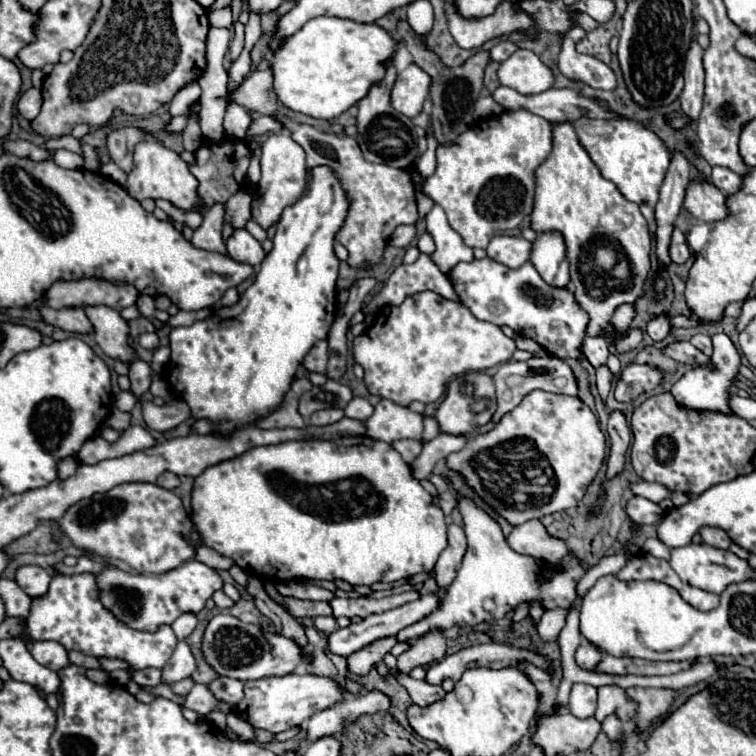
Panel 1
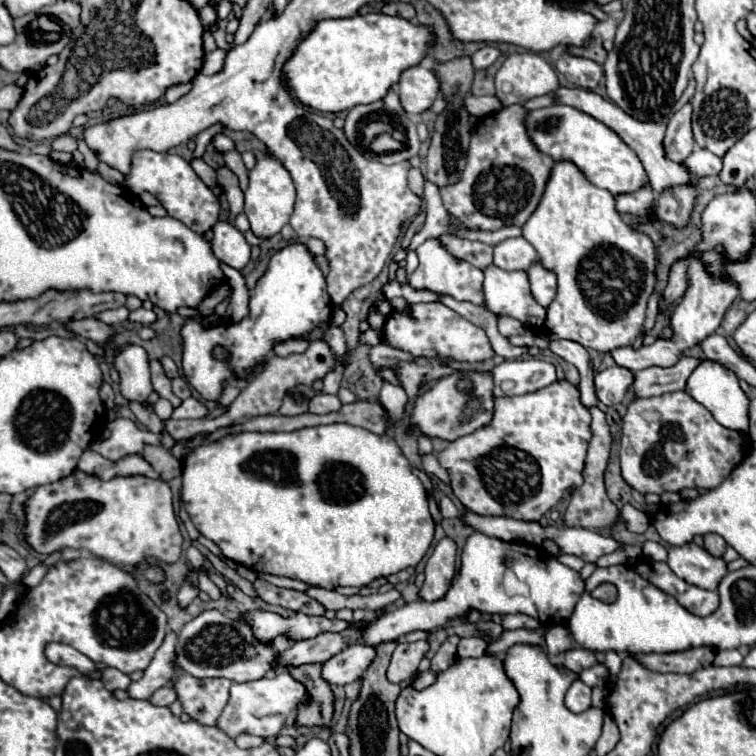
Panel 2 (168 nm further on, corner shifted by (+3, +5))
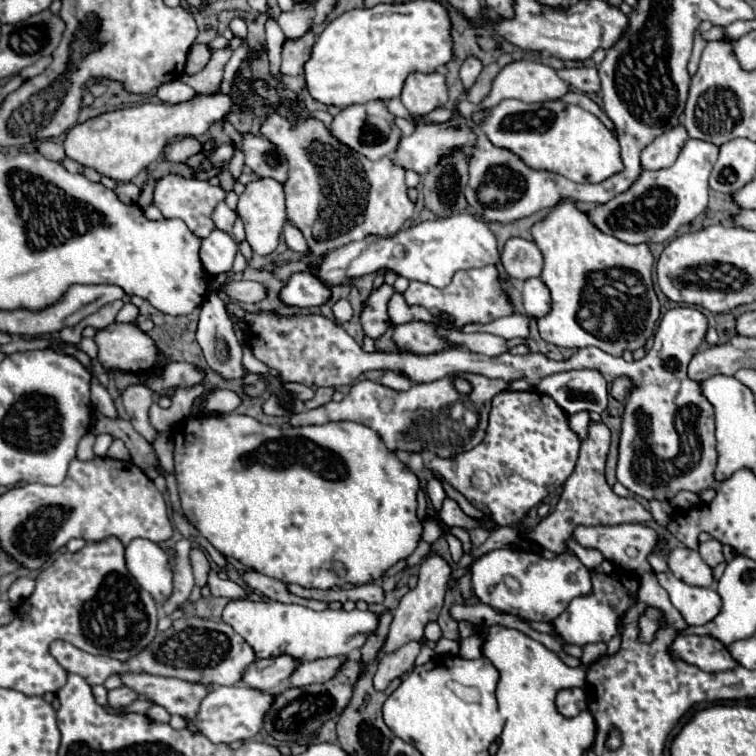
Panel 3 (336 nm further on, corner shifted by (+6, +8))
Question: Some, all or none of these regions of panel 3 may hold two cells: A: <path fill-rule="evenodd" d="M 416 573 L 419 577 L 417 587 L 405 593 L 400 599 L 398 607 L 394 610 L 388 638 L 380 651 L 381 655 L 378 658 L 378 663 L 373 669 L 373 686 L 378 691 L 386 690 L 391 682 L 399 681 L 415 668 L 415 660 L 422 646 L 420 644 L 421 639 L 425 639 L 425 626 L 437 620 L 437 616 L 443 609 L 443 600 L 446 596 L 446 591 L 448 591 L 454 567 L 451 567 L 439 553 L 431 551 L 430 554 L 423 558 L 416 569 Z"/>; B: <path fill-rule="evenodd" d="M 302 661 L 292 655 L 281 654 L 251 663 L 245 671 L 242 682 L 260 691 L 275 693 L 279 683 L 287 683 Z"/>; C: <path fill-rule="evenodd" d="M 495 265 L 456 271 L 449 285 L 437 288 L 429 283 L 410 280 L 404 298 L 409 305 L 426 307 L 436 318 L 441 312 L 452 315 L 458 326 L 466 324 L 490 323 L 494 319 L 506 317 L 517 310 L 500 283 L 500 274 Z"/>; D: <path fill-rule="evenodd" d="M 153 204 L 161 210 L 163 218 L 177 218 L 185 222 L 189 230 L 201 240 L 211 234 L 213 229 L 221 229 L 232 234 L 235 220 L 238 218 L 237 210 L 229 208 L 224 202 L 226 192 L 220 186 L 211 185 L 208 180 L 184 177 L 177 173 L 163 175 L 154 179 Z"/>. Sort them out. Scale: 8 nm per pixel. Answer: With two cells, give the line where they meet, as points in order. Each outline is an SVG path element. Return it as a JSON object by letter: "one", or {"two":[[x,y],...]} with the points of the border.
{"A":{"two":[[419,642],[409,640],[394,650],[381,655]]},"B":"one","C":"one","D":{"two":[[223,202],[219,203],[212,211],[211,217],[216,228]]}}

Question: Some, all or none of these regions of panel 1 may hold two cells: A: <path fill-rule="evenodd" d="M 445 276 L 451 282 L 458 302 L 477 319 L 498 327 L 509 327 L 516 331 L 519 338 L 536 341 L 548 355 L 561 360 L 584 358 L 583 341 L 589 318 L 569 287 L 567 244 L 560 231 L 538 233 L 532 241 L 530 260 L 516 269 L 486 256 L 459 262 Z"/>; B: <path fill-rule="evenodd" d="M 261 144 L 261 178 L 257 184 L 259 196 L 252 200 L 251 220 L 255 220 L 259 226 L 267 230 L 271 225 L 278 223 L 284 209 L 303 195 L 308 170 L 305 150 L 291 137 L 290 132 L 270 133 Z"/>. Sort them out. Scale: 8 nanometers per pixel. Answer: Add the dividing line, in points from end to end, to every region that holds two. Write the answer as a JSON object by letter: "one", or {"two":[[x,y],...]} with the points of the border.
{"A":{"two":[[530,259],[538,274],[547,282],[556,286],[568,287]]},"B":"one"}

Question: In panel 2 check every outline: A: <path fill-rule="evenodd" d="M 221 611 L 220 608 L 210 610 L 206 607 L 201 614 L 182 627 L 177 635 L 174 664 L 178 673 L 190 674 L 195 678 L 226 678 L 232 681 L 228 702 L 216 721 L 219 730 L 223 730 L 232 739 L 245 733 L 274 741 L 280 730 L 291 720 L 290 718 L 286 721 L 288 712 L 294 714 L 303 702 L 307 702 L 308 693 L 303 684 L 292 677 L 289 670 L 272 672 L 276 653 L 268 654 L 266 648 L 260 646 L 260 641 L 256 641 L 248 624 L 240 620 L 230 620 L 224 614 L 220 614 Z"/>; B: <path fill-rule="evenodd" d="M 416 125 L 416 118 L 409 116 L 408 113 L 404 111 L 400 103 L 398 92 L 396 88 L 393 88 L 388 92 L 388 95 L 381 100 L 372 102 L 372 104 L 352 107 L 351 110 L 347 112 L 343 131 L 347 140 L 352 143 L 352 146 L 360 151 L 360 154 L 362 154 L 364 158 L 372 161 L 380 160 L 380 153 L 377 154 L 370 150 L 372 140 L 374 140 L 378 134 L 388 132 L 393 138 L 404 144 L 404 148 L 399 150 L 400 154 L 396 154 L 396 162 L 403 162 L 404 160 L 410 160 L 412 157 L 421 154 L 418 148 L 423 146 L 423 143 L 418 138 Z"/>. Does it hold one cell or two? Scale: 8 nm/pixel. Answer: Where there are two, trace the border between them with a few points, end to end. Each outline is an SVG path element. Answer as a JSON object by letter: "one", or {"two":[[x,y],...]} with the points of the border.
{"A":{"two":[[271,672],[258,679],[232,683]]},"B":"one"}

